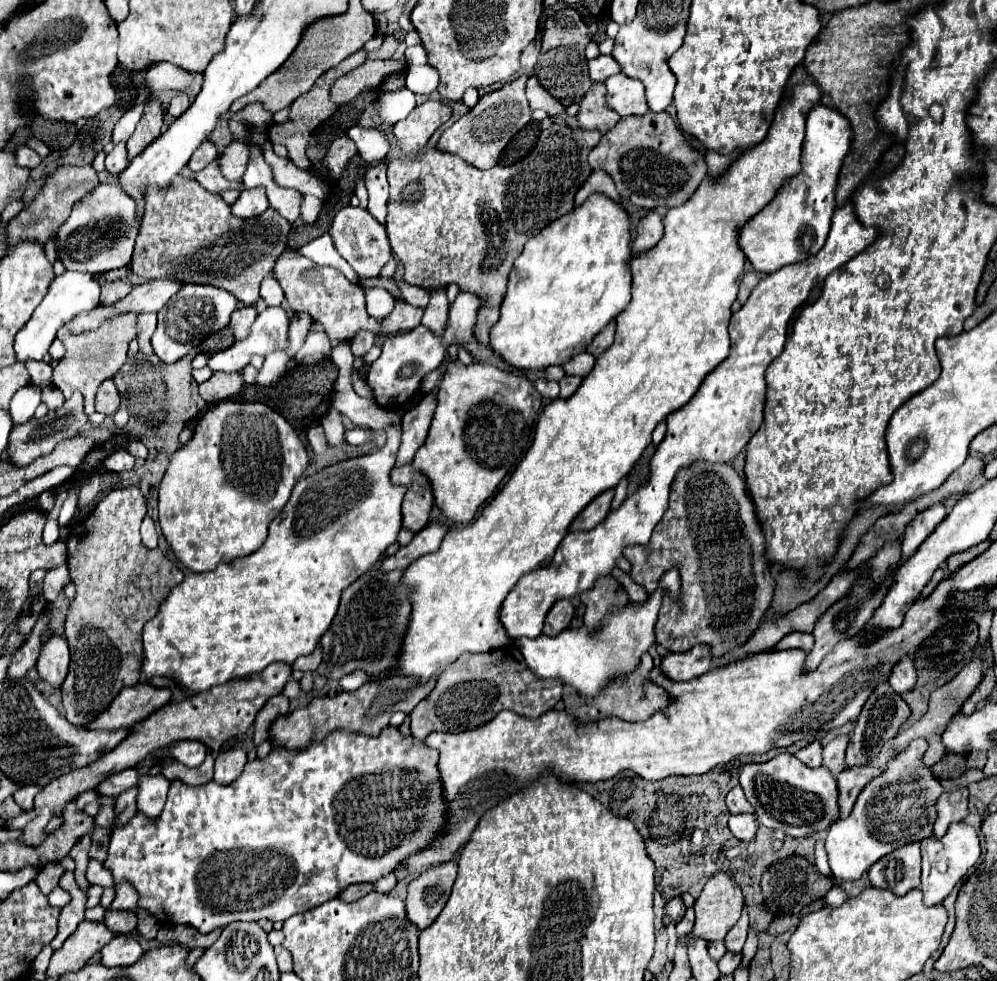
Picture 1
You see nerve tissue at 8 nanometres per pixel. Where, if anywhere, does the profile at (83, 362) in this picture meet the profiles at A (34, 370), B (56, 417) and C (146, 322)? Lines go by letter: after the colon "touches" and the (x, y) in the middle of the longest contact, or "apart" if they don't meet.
A: touches (52, 376)
B: touches (83, 399)
C: touches (136, 326)

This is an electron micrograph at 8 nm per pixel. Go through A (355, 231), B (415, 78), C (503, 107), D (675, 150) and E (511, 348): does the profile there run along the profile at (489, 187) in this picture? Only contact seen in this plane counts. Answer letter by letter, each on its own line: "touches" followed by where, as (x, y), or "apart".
A: touches (389, 239)
B: apart
C: touches (464, 159)
D: touches (590, 153)
E: touches (513, 266)

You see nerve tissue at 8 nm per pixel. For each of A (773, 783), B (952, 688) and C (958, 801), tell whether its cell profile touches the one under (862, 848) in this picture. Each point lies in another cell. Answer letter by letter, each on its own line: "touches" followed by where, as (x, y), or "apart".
A: touches (829, 826)
B: touches (924, 753)
C: touches (936, 813)

